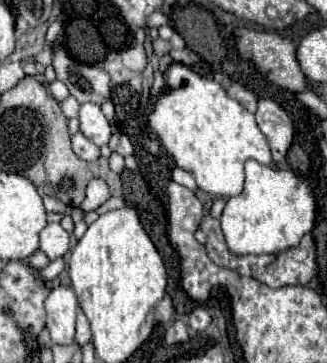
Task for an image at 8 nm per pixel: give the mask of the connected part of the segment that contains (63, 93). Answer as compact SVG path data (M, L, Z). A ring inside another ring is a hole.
M54 81L54 83L50 85L50 93L52 93L52 97L54 97L58 103L62 103L62 101L70 95L68 87L66 87L62 81Z

